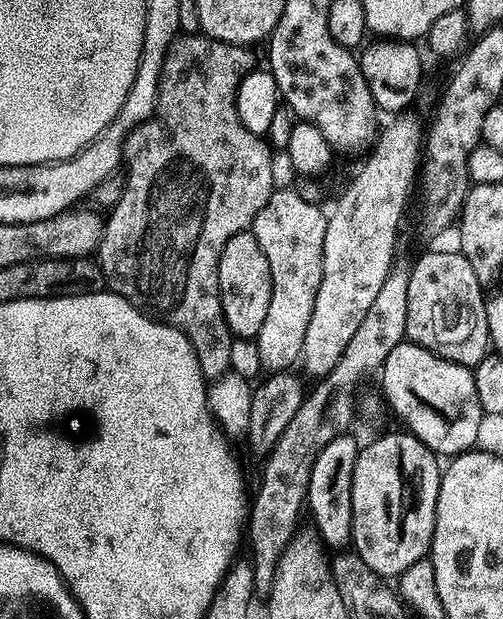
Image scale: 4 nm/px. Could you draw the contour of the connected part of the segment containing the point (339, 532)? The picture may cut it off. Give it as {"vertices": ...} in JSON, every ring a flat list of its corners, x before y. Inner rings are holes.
{"vertices":[[352,434,334,438,316,456,310,470,306,512,312,515,315,535,332,550,347,549,352,539,352,479,357,451]]}

